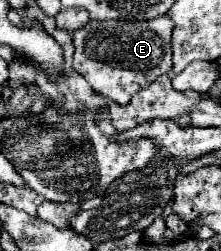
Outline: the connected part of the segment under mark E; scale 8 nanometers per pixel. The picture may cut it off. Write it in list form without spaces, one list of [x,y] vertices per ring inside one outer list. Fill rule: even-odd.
[[[168,17],[152,21],[90,21],[74,33],[74,69],[96,93],[126,105],[132,95],[172,69],[170,35],[172,21]]]

